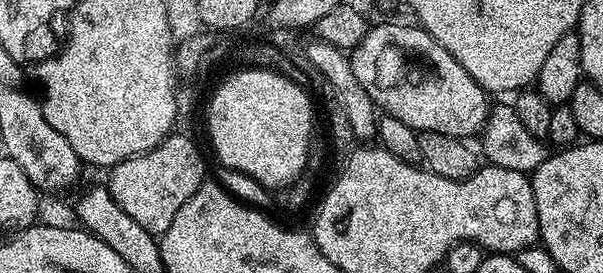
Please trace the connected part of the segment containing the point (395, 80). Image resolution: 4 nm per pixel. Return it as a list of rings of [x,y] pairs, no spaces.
[[[416,24],[377,25],[368,30],[364,39],[351,50],[355,79],[363,83],[363,91],[371,95],[373,104],[382,114],[403,119],[407,127],[422,133],[439,131],[439,135],[451,135],[462,139],[476,138],[485,127],[491,108],[490,94],[450,55],[425,29]]]

